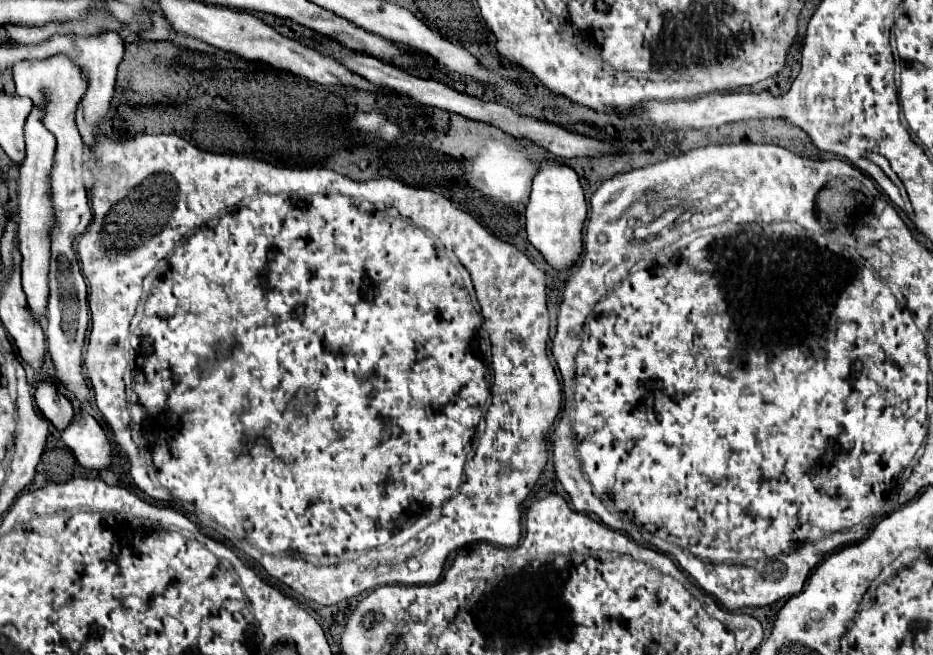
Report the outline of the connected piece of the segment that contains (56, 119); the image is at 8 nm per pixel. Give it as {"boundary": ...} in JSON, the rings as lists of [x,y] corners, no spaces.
{"boundary":[[[52,55],[44,61],[20,61],[12,67],[16,93],[30,97],[36,105],[44,107],[44,125],[56,137],[56,163],[52,173],[52,199],[56,211],[56,227],[52,231],[52,263],[50,263],[50,299],[48,299],[48,353],[56,367],[58,383],[68,389],[80,403],[90,401],[90,387],[82,373],[82,349],[86,339],[86,329],[90,321],[86,283],[80,273],[76,253],[72,249],[74,239],[82,235],[92,219],[86,189],[82,183],[84,173],[84,143],[76,129],[76,107],[80,97],[88,89],[88,75],[84,69],[76,67],[66,55]]]}

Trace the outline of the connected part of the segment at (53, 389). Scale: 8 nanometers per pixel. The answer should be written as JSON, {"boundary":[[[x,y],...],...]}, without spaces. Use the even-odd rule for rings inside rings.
{"boundary":[[[42,379],[36,387],[36,405],[40,413],[58,429],[66,429],[72,423],[74,409],[70,401],[58,393],[58,385]]]}

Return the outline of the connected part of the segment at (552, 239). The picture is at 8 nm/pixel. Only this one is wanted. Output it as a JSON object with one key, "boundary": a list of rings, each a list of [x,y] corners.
{"boundary":[[[544,161],[538,175],[532,181],[530,201],[526,205],[526,235],[528,241],[544,255],[548,265],[556,271],[564,271],[576,265],[580,257],[582,225],[586,221],[586,201],[574,169]]]}

